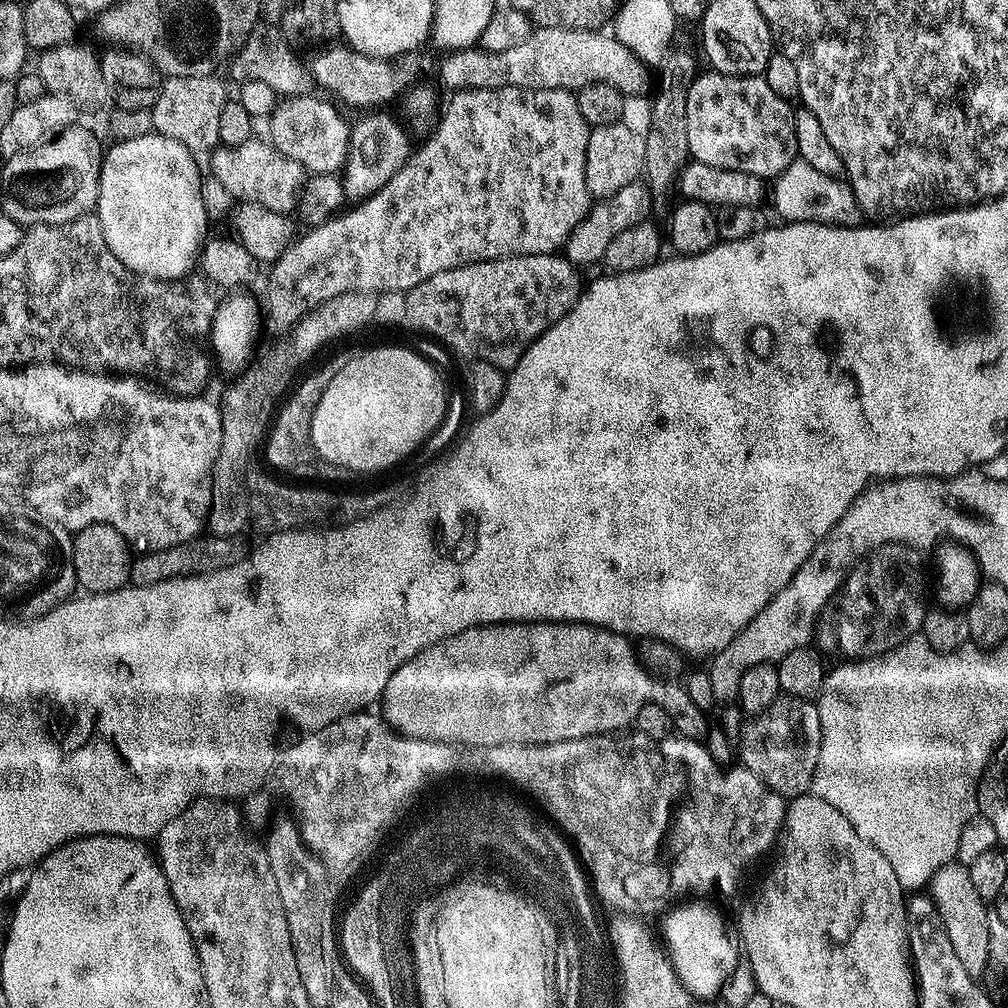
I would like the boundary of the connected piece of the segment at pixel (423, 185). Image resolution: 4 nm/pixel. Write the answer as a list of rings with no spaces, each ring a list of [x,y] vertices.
[[[506,86],[505,88],[467,88],[461,92],[452,92],[449,95],[448,105],[444,108],[444,113],[440,116],[440,121],[436,124],[436,130],[428,142],[416,153],[409,155],[406,163],[397,170],[390,178],[390,182],[386,182],[386,186],[379,188],[373,196],[368,196],[367,199],[361,201],[357,206],[354,206],[345,216],[335,215],[329,218],[322,224],[318,224],[307,229],[308,233],[305,236],[297,235],[288,249],[282,253],[275,263],[271,265],[272,273],[268,276],[268,308],[266,304],[266,316],[272,319],[272,324],[277,328],[277,333],[284,334],[297,324],[309,311],[326,302],[327,299],[334,298],[338,294],[346,294],[347,291],[370,292],[373,294],[381,294],[380,292],[400,292],[406,294],[414,286],[418,286],[422,282],[426,282],[426,278],[434,278],[434,274],[442,274],[442,270],[454,270],[458,266],[466,266],[467,264],[477,264],[478,262],[486,262],[487,260],[501,260],[504,256],[551,256],[559,253],[567,244],[568,239],[580,222],[586,218],[586,214],[592,208],[594,197],[588,193],[586,186],[586,146],[588,145],[588,134],[590,125],[586,122],[586,118],[582,118],[582,110],[578,110],[578,102],[575,95],[570,92],[565,92],[562,88],[515,88],[514,86]]]

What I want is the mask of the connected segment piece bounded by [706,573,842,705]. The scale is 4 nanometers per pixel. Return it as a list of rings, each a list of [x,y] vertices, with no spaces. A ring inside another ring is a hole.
[[[796,573],[778,595],[784,596],[788,592],[788,600],[771,600],[759,612],[760,632],[752,636],[752,628],[745,626],[743,630],[716,656],[711,657],[706,671],[710,674],[710,682],[714,689],[717,701],[721,705],[728,704],[737,699],[740,694],[742,674],[759,664],[776,664],[790,650],[809,647],[816,635],[816,625],[822,613],[829,607],[833,598],[839,593],[842,581],[837,576],[797,576]]]

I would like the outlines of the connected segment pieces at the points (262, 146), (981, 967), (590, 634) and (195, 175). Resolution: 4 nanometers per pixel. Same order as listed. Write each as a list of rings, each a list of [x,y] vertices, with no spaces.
[[[253,138],[238,145],[217,146],[210,153],[210,176],[222,184],[233,201],[257,204],[269,210],[295,213],[298,195],[306,180],[304,167],[286,158],[267,139]]]
[[[959,862],[943,864],[932,875],[931,888],[936,912],[940,915],[937,916],[939,923],[944,925],[950,943],[954,946],[954,954],[958,954],[966,974],[983,977],[988,970],[990,928],[987,925],[987,912],[990,908],[978,890],[974,890],[974,882],[970,882],[967,867]]]
[[[482,624],[479,628],[467,628],[442,642],[429,648],[423,648],[414,658],[410,658],[398,670],[392,672],[390,682],[386,682],[386,690],[382,697],[384,704],[383,719],[393,732],[409,740],[436,740],[439,743],[472,745],[474,747],[498,747],[499,744],[549,744],[587,736],[616,734],[633,723],[638,710],[644,704],[657,704],[666,710],[671,727],[676,728],[685,740],[703,741],[709,735],[709,717],[698,706],[694,706],[687,687],[680,682],[657,680],[645,671],[640,663],[637,649],[629,637],[619,632],[611,632],[608,628],[596,628],[593,624]]]
[[[149,134],[142,138],[133,140],[122,140],[111,145],[113,148],[103,153],[100,162],[100,196],[96,199],[94,209],[95,215],[100,218],[102,234],[106,238],[106,246],[118,258],[118,262],[126,265],[130,271],[137,272],[139,276],[148,276],[151,280],[183,280],[189,275],[188,272],[193,267],[197,267],[201,257],[201,249],[205,245],[206,237],[209,235],[208,225],[210,219],[207,214],[206,206],[203,204],[203,183],[200,168],[196,165],[197,157],[186,146],[174,142],[174,138],[166,138],[159,134]]]

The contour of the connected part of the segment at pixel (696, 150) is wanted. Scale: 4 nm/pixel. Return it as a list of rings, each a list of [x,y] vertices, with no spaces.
[[[707,71],[697,75],[686,94],[689,157],[706,166],[742,170],[761,178],[782,175],[798,159],[793,105],[774,94],[763,75],[726,76],[723,72]]]

